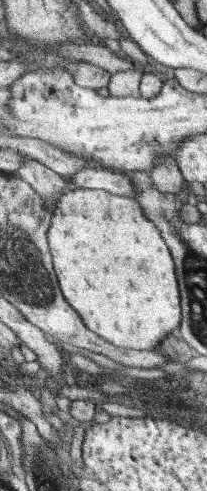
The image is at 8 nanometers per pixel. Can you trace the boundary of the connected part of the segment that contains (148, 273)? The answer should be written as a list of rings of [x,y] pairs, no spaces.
[[[77,188],[67,191],[58,199],[48,237],[49,245],[52,247],[53,266],[55,267],[55,273],[59,277],[60,289],[63,291],[65,299],[72,304],[72,307],[76,308],[76,311],[78,311],[90,331],[94,331],[96,335],[100,335],[101,338],[107,339],[111,344],[118,347],[142,351],[156,349],[166,336],[180,331],[184,315],[175,259],[172,257],[170,247],[168,247],[167,241],[163,238],[160,228],[151,219],[148,219],[143,205],[136,198],[116,195],[111,191],[88,188]]]

